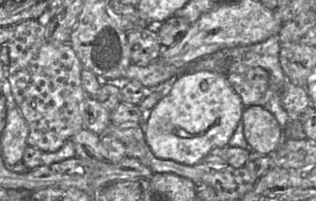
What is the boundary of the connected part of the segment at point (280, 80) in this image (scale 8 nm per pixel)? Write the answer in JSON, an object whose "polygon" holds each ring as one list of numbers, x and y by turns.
{"polygon":[[273,35,267,40,260,43,223,49,215,52,214,54,202,57,190,63,186,67,186,72,214,71,227,76,229,73,243,72,245,71,245,69,249,69,251,67,261,67,265,69,269,73,269,87,265,93,264,108,274,115,280,127,282,128,282,130,284,130,291,116,283,107,281,101,281,95,286,83,286,76,279,61,280,48,281,42,279,35]]}

